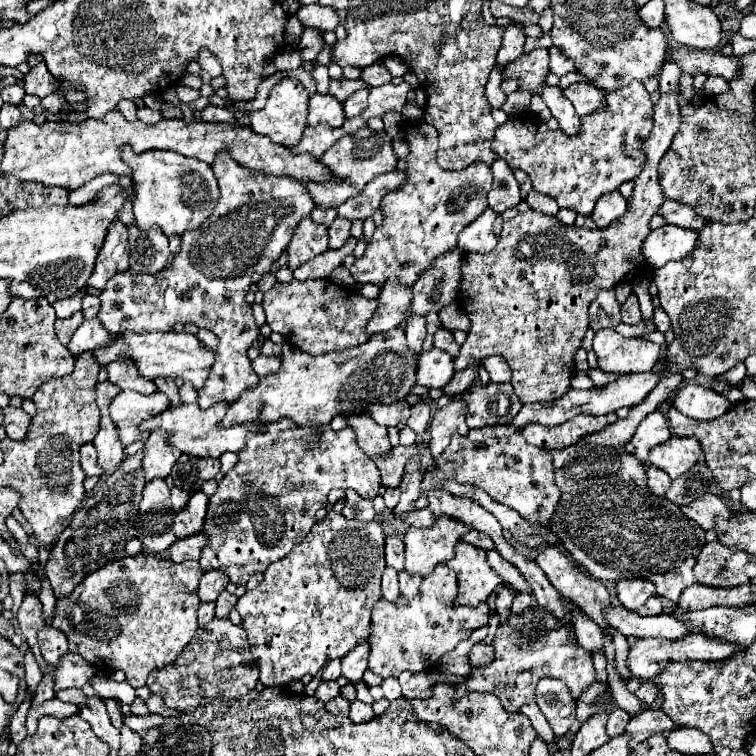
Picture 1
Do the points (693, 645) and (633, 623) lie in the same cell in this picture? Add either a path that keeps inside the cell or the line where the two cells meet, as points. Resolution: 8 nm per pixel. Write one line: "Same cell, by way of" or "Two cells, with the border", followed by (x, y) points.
Two cells, with the border (639, 637), (662, 637), (669, 639), (678, 639), (679, 637), (684, 637), (691, 633)

